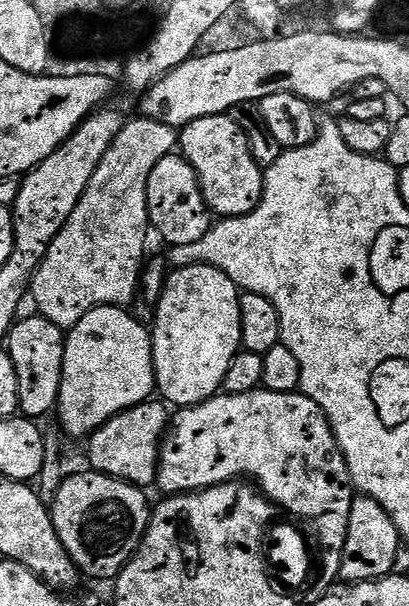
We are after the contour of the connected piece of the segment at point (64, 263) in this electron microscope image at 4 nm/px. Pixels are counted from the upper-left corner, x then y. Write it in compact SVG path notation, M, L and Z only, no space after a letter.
M144 116L126 121L125 127L113 142L113 147L103 156L91 184L83 192L75 212L67 224L55 236L41 267L35 272L31 287L31 302L37 305L36 313L51 320L60 330L68 331L87 312L97 306L128 307L129 301L137 294L137 281L141 278L141 261L145 258L145 233L150 233L149 209L147 208L147 180L151 168L159 164L168 154L174 153L179 146L179 134L174 127L156 122Z

